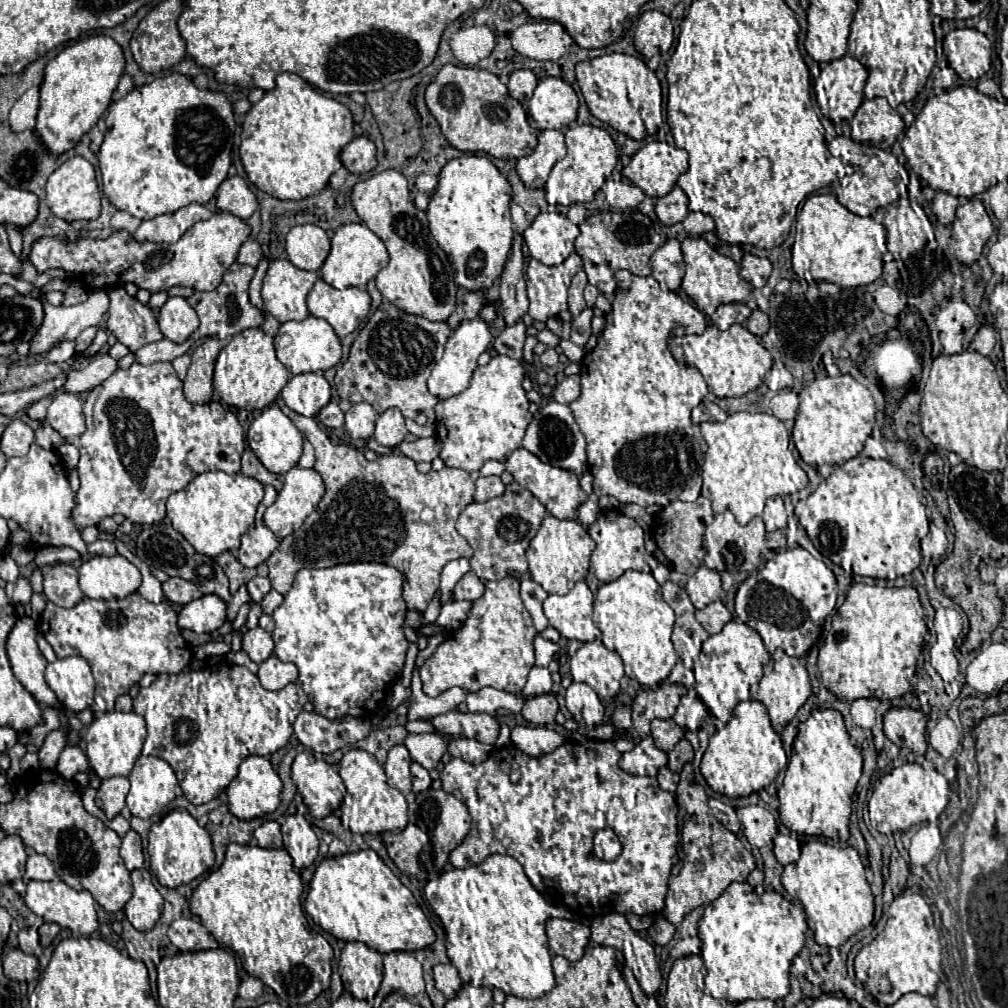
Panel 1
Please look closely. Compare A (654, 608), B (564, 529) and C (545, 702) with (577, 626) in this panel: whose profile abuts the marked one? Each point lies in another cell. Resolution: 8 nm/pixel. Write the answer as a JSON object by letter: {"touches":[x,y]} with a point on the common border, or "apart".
{"A":{"touches":[593,616]},"B":{"touches":[568,590]},"C":"apart"}

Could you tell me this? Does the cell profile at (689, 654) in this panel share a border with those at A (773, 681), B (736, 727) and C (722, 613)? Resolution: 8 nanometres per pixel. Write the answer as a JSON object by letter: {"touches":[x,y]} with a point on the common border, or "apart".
{"A":"apart","B":"apart","C":{"touches":[700,623]}}

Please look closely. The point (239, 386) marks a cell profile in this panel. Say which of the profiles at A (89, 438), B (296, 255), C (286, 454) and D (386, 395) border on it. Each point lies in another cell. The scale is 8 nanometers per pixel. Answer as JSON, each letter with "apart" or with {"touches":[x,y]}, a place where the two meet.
{"A":{"touches":[221,402]},"B":"apart","C":{"touches":[266,406]},"D":"apart"}

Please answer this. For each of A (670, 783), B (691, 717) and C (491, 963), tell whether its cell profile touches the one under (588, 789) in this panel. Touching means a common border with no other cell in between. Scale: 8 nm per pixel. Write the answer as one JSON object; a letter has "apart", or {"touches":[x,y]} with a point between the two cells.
{"A":{"touches":[661,787]},"B":"apart","C":{"touches":[514,859]}}

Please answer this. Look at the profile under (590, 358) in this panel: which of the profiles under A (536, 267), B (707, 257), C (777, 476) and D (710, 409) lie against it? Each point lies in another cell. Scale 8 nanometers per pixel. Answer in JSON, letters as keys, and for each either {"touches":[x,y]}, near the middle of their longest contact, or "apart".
{"A":"apart","B":{"touches":[694,304]},"C":{"touches":[701,478]},"D":{"touches":[691,411]}}

